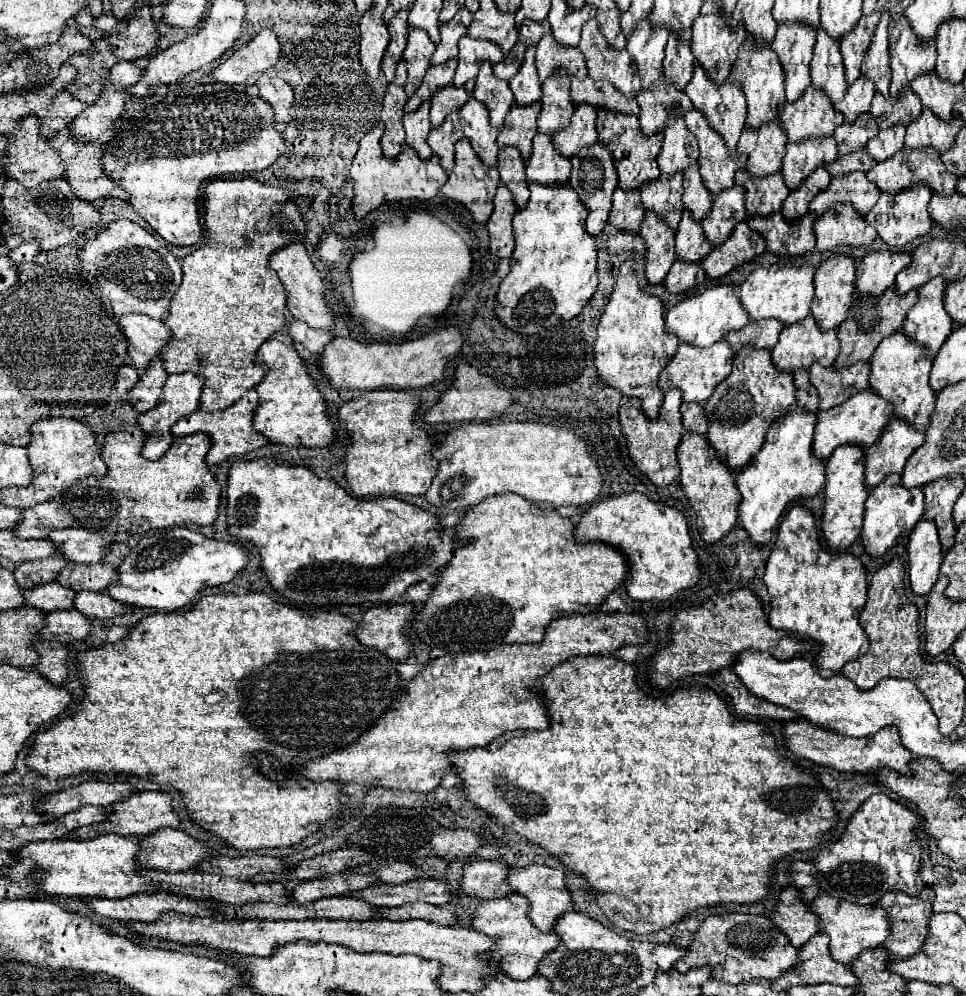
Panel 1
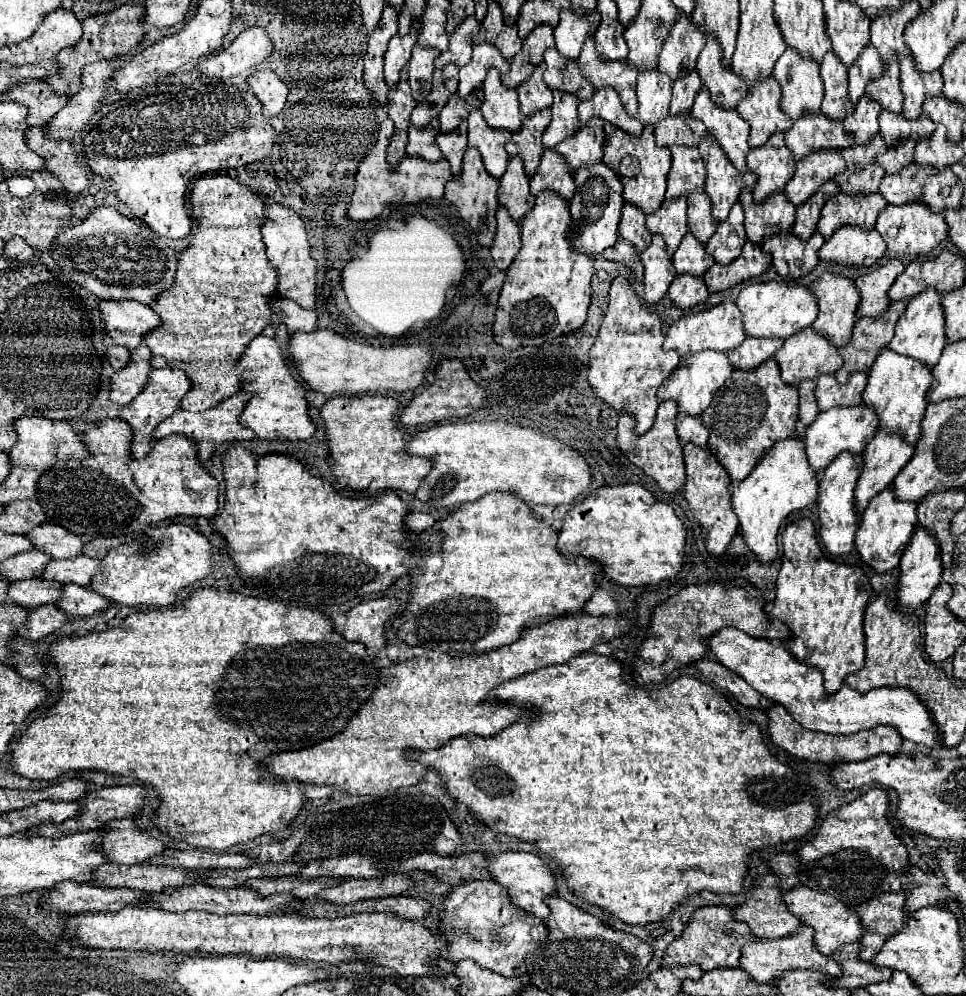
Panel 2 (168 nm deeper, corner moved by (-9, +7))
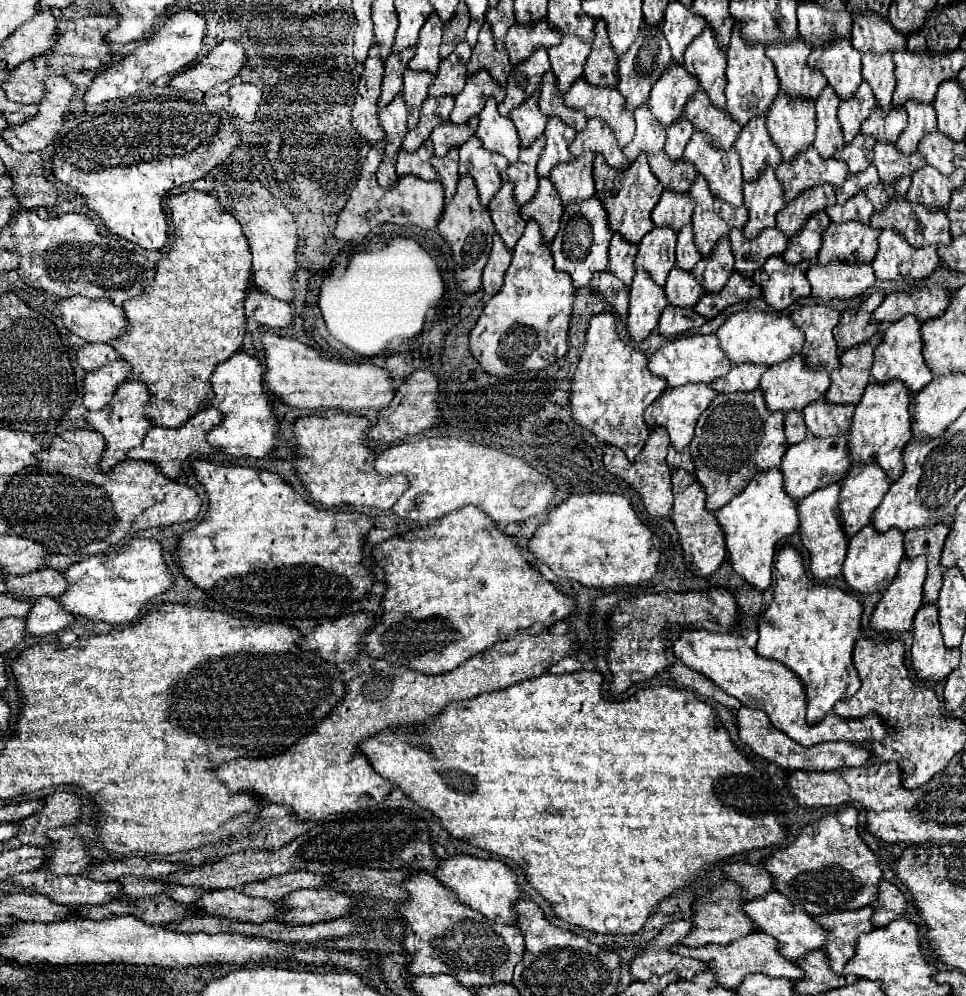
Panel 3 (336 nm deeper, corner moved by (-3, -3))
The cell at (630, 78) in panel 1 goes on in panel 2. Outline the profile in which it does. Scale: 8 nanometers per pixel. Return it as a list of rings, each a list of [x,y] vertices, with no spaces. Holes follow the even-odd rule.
[[[589,36],[583,44],[583,52],[579,56],[581,72],[595,88],[613,86],[621,102],[625,104],[629,116],[637,114],[637,96],[635,96],[635,84],[637,84],[637,70],[627,64],[627,60],[603,60],[595,48],[593,36]]]

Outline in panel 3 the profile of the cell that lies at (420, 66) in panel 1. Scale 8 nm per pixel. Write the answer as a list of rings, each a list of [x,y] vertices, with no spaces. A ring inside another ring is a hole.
[[[405,70],[403,74],[405,78],[405,88],[403,88],[403,98],[407,104],[407,130],[413,130],[413,126],[417,126],[419,122],[419,110],[423,100],[427,98],[427,88],[433,82],[433,74],[429,72],[413,72],[413,70]]]

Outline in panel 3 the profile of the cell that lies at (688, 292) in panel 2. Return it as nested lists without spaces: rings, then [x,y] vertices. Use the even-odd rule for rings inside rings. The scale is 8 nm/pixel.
[[[667,306],[661,314],[659,320],[659,334],[661,336],[677,336],[683,334],[691,328],[699,328],[703,326],[707,320],[703,316],[699,316],[697,312],[693,312],[693,308],[675,308],[675,306]]]

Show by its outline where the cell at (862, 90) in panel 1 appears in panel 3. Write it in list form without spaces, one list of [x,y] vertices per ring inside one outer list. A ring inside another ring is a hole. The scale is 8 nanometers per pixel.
[[[857,134],[851,144],[847,144],[843,150],[837,150],[835,158],[841,158],[843,162],[847,162],[849,172],[857,174],[865,170],[865,166],[873,164],[873,146],[875,146],[873,136]]]

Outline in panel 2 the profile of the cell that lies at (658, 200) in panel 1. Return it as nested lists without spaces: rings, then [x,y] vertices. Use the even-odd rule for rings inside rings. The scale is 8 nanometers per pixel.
[[[679,196],[679,200],[663,200],[659,210],[647,216],[647,228],[651,234],[657,232],[663,236],[667,254],[673,256],[687,232],[687,198]]]

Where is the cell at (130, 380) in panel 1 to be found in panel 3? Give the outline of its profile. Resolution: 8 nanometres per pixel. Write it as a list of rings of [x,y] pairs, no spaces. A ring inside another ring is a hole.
[[[83,344],[77,348],[77,362],[83,370],[97,370],[117,358],[117,352],[109,344]]]

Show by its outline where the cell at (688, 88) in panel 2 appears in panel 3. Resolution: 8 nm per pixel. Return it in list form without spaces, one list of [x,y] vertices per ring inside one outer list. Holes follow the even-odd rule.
[[[681,118],[679,122],[675,122],[673,126],[667,128],[667,142],[665,142],[665,154],[669,160],[681,160],[683,150],[689,142],[693,134],[693,126],[691,122],[687,122],[685,118]]]

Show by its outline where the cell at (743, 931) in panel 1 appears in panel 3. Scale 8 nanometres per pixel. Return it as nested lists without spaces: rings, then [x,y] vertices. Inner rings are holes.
[[[687,920],[665,924],[661,932],[645,946],[641,946],[637,956],[631,960],[629,964],[631,976],[635,980],[649,980],[653,974],[663,976],[665,972],[677,972],[679,978],[691,980],[695,974],[707,970],[707,966],[701,964],[699,960],[683,958],[669,950],[673,944],[679,944],[679,938],[685,938],[689,932],[691,932],[691,922]]]

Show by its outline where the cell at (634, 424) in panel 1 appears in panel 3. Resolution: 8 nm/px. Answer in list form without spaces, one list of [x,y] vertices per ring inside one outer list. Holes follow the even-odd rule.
[[[655,428],[651,434],[649,434],[649,440],[645,444],[645,448],[641,450],[641,454],[635,458],[635,462],[631,464],[625,454],[615,448],[615,446],[609,446],[605,450],[605,456],[603,456],[603,466],[623,478],[629,486],[633,486],[641,498],[643,498],[643,504],[647,508],[647,512],[653,516],[653,518],[667,518],[671,514],[671,508],[673,508],[673,492],[671,492],[671,472],[669,472],[669,466],[665,462],[665,456],[667,456],[667,446],[669,446],[669,434],[665,434],[665,430],[661,428]]]

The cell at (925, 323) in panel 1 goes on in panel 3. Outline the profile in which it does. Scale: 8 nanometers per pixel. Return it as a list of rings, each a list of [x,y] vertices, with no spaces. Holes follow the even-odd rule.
[[[905,316],[899,322],[891,324],[885,334],[881,344],[873,352],[873,366],[871,366],[871,376],[877,380],[875,384],[885,384],[885,382],[903,382],[905,388],[911,394],[917,394],[921,388],[925,388],[931,380],[933,374],[929,372],[925,360],[923,360],[923,340],[921,340],[921,324],[913,316]]]

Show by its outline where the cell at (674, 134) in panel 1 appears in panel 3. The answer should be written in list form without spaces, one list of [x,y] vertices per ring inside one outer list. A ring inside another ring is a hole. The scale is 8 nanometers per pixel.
[[[665,190],[661,200],[651,212],[651,220],[655,226],[669,226],[671,230],[681,230],[685,224],[691,224],[693,216],[693,202],[689,194]]]

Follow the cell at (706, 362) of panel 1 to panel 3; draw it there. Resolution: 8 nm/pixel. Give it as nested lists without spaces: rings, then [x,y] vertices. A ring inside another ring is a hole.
[[[685,384],[679,388],[667,388],[665,394],[661,394],[647,410],[645,410],[645,422],[649,428],[665,428],[671,436],[671,444],[675,446],[675,450],[683,450],[691,438],[693,438],[693,430],[695,430],[695,422],[701,416],[701,412],[709,406],[709,402],[715,398],[715,392],[709,390],[709,384]]]

